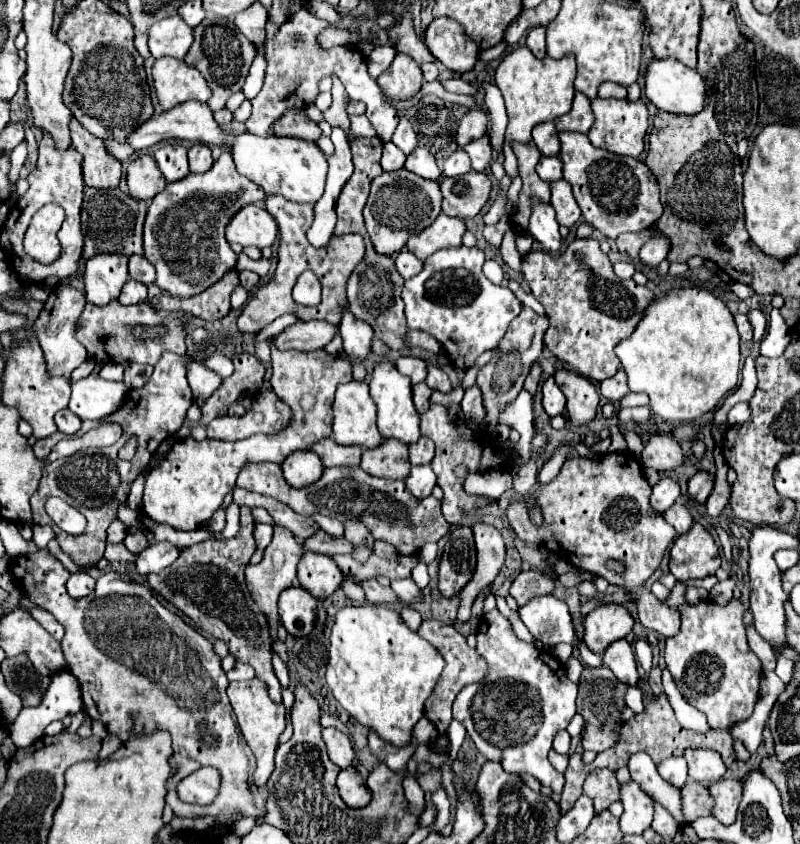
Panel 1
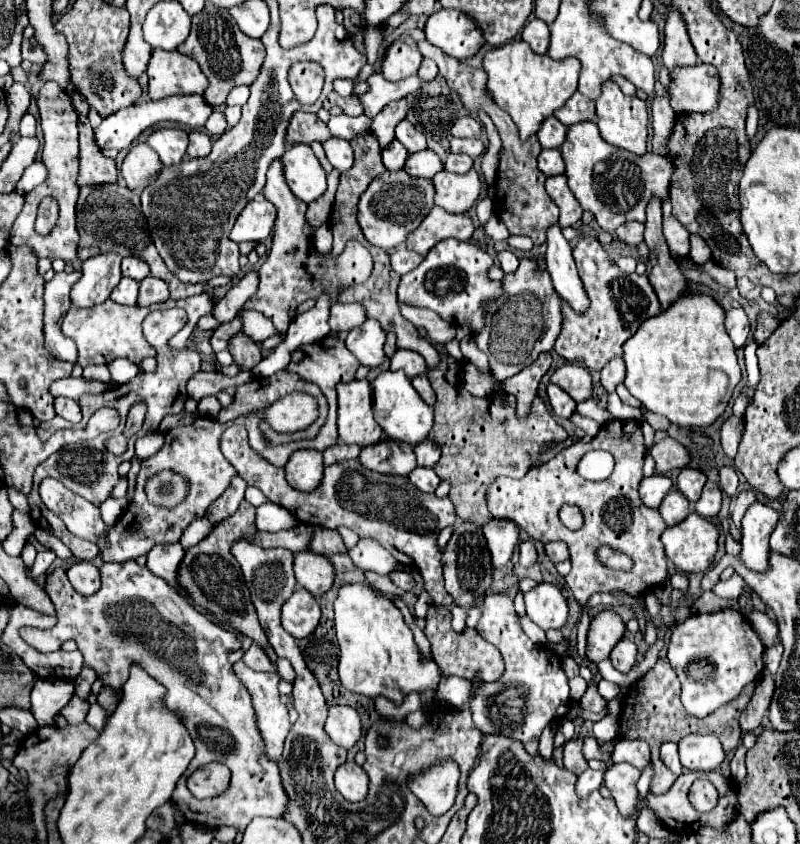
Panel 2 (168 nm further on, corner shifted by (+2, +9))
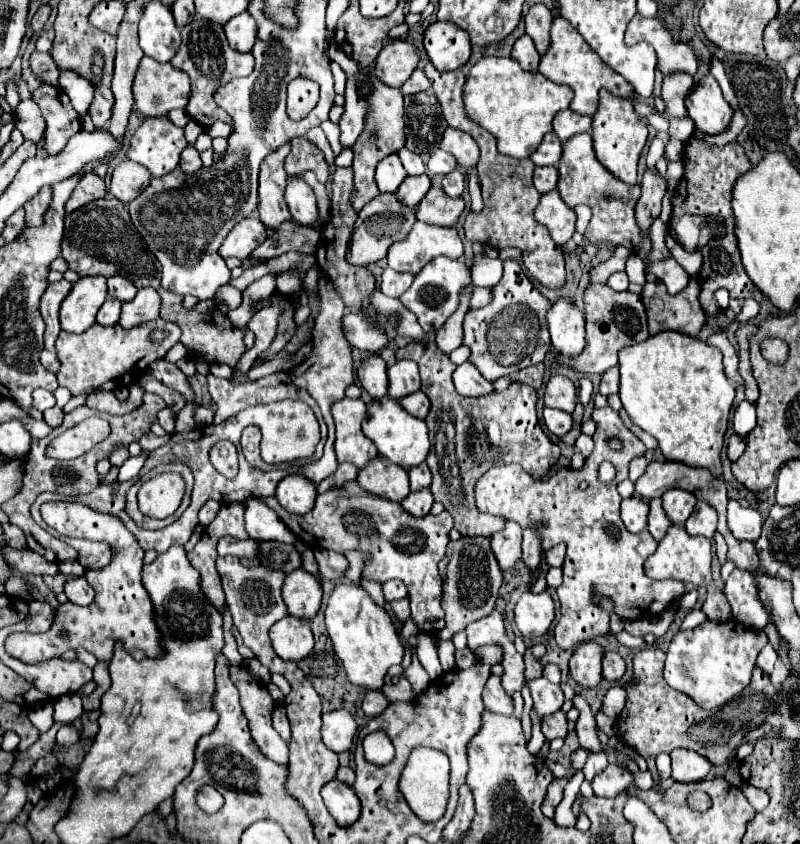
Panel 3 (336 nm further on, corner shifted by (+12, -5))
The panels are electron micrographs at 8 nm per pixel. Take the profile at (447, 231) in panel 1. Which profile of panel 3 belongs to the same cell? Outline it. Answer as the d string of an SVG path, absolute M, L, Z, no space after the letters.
M416 221L412 231L400 243L394 243L388 249L388 267L416 275L428 261L432 261L434 257L440 257L440 255L444 255L448 259L458 259L462 255L462 241L458 237L458 231L454 227L436 227L436 225L428 225L424 221Z

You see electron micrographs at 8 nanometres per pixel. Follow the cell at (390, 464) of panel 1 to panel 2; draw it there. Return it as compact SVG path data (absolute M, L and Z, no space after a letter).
M382 439L364 447L358 459L366 465L366 469L390 475L408 475L416 467L412 447L394 439Z

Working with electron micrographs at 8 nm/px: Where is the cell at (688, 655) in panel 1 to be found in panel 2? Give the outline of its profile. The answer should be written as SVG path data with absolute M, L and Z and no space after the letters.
M732 607L716 613L696 613L682 625L676 625L668 643L668 661L682 683L682 705L686 711L694 717L706 717L738 697L764 669L762 653L764 647L752 625Z

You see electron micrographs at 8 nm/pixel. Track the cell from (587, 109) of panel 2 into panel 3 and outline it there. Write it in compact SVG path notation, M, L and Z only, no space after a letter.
M564 109L554 117L554 133L562 141L570 139L572 135L590 131L590 129L592 129L592 119L588 115L580 115L580 113L574 113L570 109Z

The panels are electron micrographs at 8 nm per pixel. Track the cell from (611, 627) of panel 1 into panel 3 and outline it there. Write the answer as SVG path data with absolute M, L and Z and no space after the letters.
M594 641L578 645L570 657L570 675L572 679L584 687L596 687L602 681L602 647Z

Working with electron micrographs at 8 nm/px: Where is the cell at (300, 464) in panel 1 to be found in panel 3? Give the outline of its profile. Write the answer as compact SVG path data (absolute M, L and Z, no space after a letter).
M288 475L278 483L276 499L278 503L294 515L306 515L314 507L316 485L304 475Z

